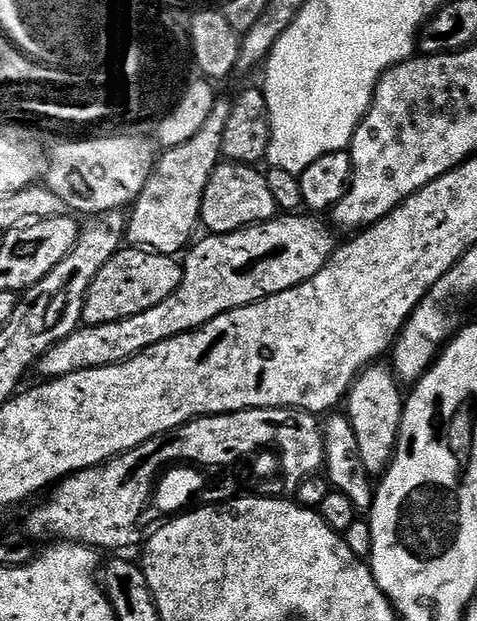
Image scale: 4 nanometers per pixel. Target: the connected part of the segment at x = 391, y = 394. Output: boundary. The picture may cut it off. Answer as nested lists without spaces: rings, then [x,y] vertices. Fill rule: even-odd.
[[[378,367],[363,368],[350,388],[348,399],[344,404],[345,415],[349,417],[352,430],[356,434],[356,443],[360,450],[361,461],[364,462],[364,469],[374,478],[381,477],[386,467],[390,465],[390,459],[394,457],[404,403],[404,392],[401,392],[403,389],[393,371],[389,367]]]

